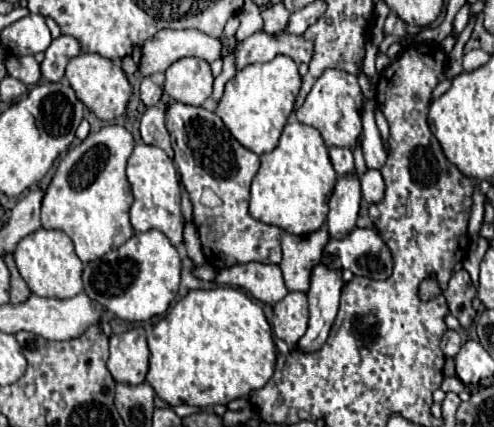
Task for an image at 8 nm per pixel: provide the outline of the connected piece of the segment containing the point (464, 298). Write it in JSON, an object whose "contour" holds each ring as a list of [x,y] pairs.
{"contour":[[[467,270],[453,272],[453,276],[449,280],[449,286],[443,292],[443,296],[447,300],[449,312],[459,320],[459,324],[463,328],[467,328],[477,316],[477,312],[471,308],[471,300],[475,298],[475,288],[471,284],[471,278],[469,278]]]}

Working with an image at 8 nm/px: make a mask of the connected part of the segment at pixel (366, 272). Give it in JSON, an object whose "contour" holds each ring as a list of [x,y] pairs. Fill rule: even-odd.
{"contour":[[[355,228],[345,240],[331,240],[325,252],[337,252],[343,268],[355,276],[387,280],[393,274],[393,256],[381,236],[369,228]]]}

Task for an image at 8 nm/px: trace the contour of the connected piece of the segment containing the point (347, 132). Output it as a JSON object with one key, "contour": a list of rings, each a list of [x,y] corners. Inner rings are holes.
{"contour":[[[327,68],[313,84],[303,106],[297,110],[297,120],[317,128],[327,146],[353,148],[361,136],[361,108],[363,108],[363,94],[357,84],[357,76],[341,72],[337,68]]]}

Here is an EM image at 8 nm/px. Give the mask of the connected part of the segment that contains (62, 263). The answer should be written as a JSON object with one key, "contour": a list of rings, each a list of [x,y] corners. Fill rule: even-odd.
{"contour":[[[39,228],[33,234],[25,236],[15,248],[15,264],[19,268],[19,274],[27,282],[29,290],[37,296],[73,298],[83,290],[83,282],[81,282],[83,264],[73,250],[71,238],[61,230]]]}

